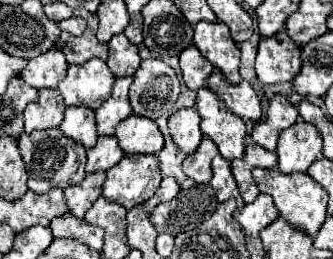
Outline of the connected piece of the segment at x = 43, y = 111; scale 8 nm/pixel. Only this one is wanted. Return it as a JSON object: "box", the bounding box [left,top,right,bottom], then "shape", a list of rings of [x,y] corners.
{"box":[24,90,64,132],"shape":[[[40,90],[38,102],[32,102],[24,110],[24,130],[34,132],[34,130],[48,130],[48,128],[58,128],[60,122],[64,120],[64,98],[60,96],[58,90]]]}

